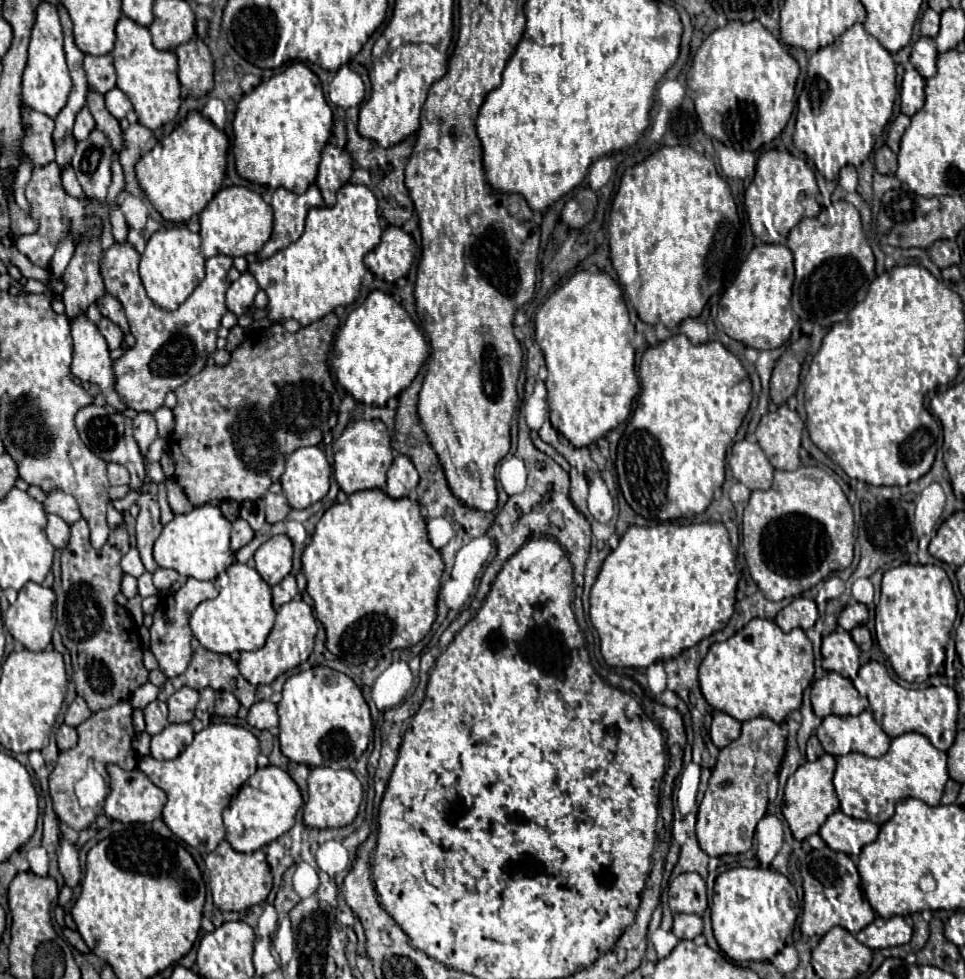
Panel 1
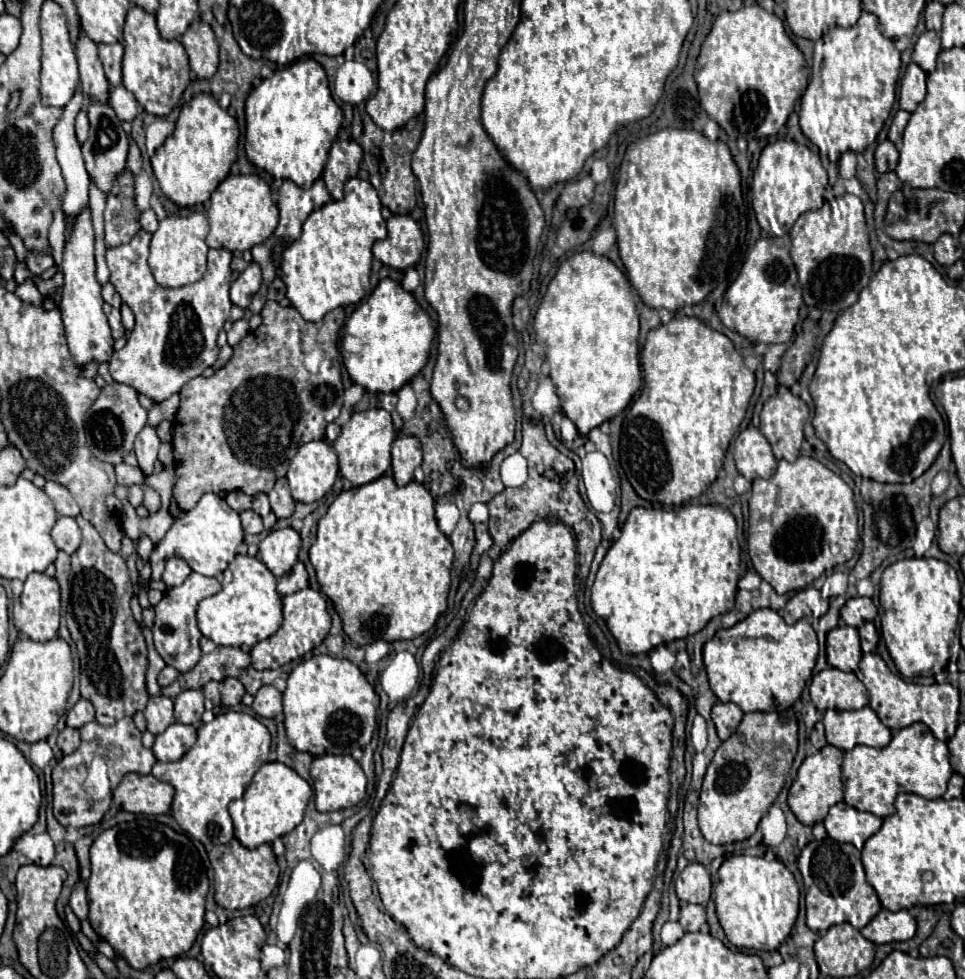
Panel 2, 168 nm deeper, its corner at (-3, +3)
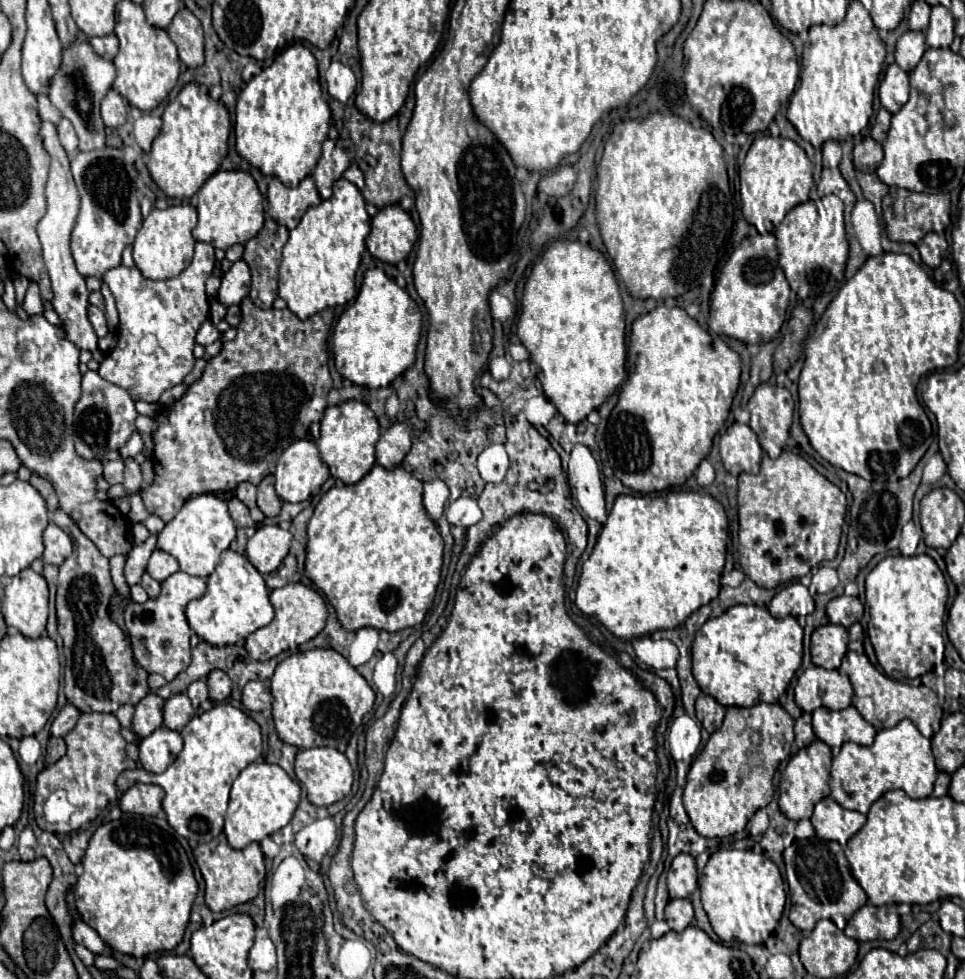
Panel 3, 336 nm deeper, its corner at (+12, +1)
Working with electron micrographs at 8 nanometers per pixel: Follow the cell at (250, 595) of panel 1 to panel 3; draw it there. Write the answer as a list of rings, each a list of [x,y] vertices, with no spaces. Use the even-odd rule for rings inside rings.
[[[231,549],[221,553],[221,561],[207,581],[207,593],[187,605],[189,627],[199,639],[211,645],[237,645],[251,633],[265,627],[273,619],[273,607],[269,603],[269,591],[261,573],[249,563],[249,559]]]

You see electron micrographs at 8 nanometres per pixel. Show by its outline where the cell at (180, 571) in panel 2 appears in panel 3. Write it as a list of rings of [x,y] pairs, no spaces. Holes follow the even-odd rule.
[[[159,549],[153,551],[153,555],[151,555],[151,559],[149,559],[149,565],[147,565],[147,573],[149,573],[155,581],[163,583],[169,575],[173,575],[173,573],[177,573],[177,571],[179,571],[179,563],[175,561],[175,557],[171,557],[169,553],[159,551]]]

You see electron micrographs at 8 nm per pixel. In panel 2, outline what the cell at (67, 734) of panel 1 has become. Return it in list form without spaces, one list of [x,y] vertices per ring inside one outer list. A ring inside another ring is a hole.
[[[66,727],[64,731],[60,731],[60,735],[58,735],[58,747],[62,749],[64,755],[74,753],[80,747],[80,733],[78,733],[78,729]]]

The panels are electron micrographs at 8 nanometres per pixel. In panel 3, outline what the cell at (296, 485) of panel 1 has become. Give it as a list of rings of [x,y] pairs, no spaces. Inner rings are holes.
[[[313,441],[291,443],[277,461],[275,491],[283,501],[299,503],[309,499],[329,479],[329,467],[321,461]]]

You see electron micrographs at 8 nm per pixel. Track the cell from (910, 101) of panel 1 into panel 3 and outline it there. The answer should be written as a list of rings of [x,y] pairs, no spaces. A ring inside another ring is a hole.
[[[889,65],[885,77],[879,85],[879,99],[881,105],[889,113],[897,113],[909,99],[909,75],[897,65]]]

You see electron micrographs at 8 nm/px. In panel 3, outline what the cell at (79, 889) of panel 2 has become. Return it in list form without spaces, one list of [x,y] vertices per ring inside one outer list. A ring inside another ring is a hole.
[[[75,919],[75,921],[73,921],[71,931],[73,931],[75,943],[85,945],[91,953],[103,953],[103,951],[105,951],[105,943],[103,943],[101,937],[97,935],[97,931],[91,929],[87,923],[83,923],[81,919]]]

